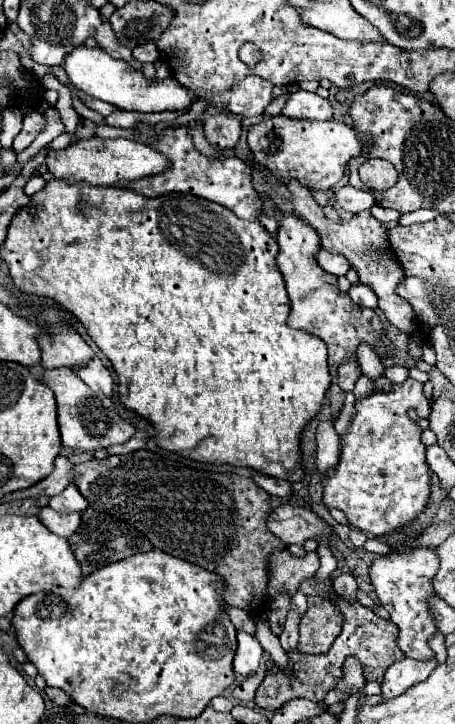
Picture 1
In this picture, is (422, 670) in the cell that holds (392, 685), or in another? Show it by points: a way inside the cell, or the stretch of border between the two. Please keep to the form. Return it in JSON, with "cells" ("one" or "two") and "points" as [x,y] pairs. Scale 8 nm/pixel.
{"cells":"one","points":[[407,678]]}

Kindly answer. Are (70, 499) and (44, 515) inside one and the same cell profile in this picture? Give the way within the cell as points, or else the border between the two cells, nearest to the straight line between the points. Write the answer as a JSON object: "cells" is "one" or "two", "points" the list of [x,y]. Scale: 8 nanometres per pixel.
{"cells":"two","points":[[49,505],[51,508],[53,508],[53,510],[59,512],[81,513]]}

